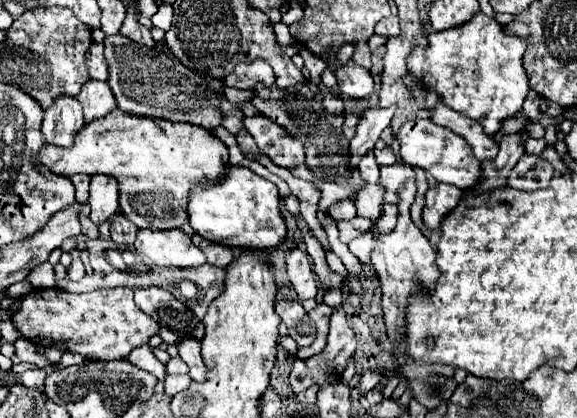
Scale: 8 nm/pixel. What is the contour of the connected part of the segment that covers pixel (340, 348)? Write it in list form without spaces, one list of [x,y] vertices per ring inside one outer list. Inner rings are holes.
[[[339,308],[331,316],[331,330],[325,350],[309,360],[297,358],[293,362],[293,372],[289,376],[293,392],[299,394],[313,384],[323,386],[327,382],[339,380],[353,352],[355,352],[355,334],[345,318],[343,308]]]

